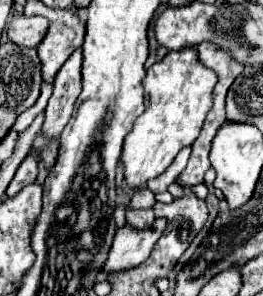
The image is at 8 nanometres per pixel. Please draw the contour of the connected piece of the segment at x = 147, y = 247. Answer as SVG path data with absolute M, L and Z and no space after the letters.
M156 218L148 230L134 230L130 226L116 230L102 272L104 274L122 272L142 264L150 256L156 240L164 234L164 230L166 230L166 218Z

